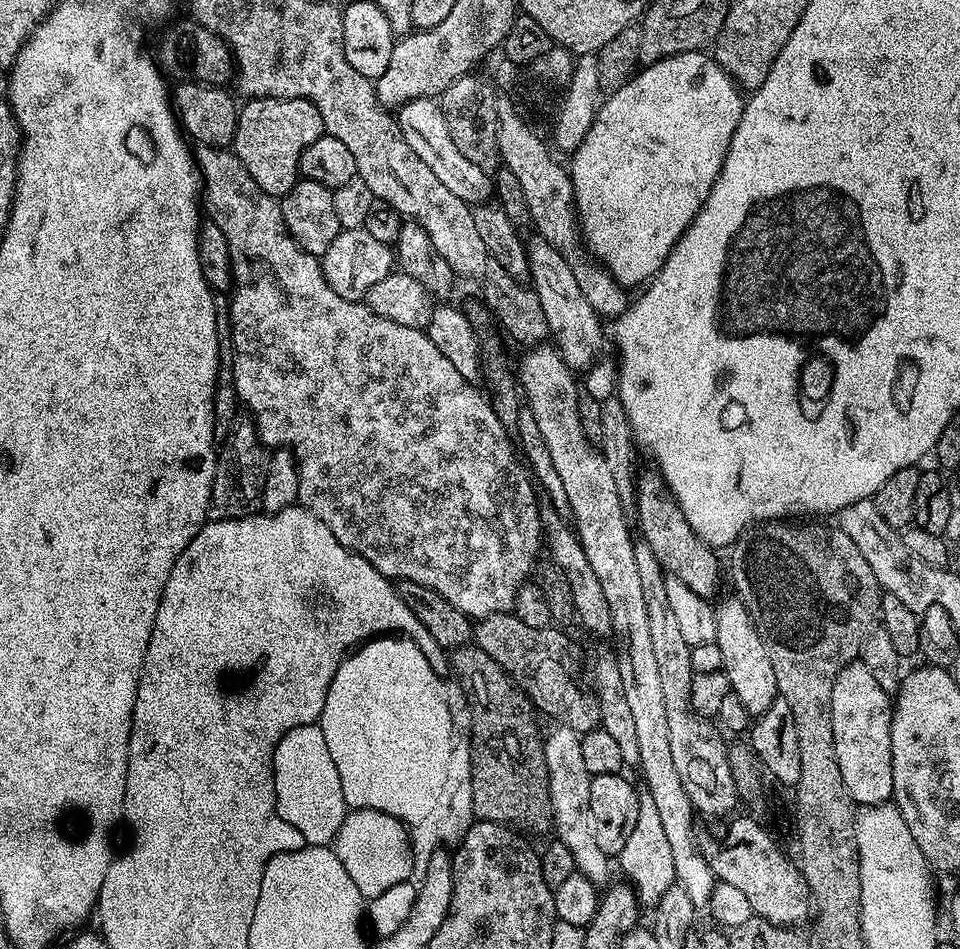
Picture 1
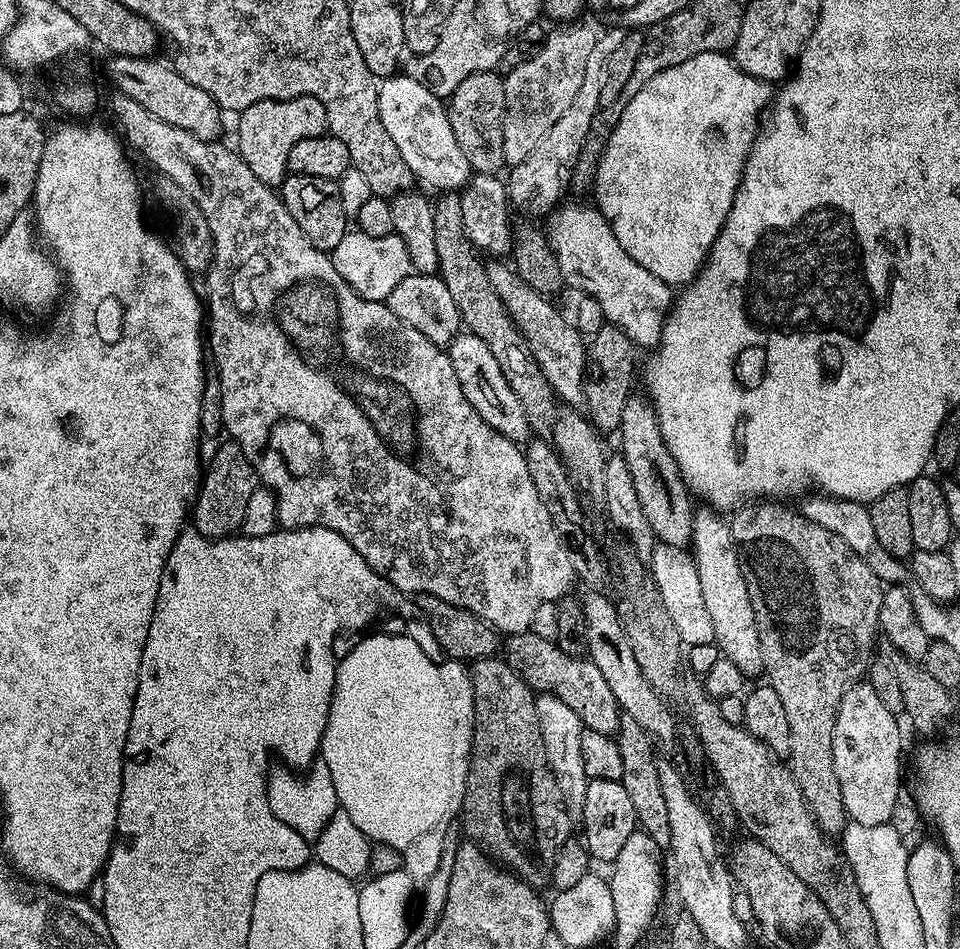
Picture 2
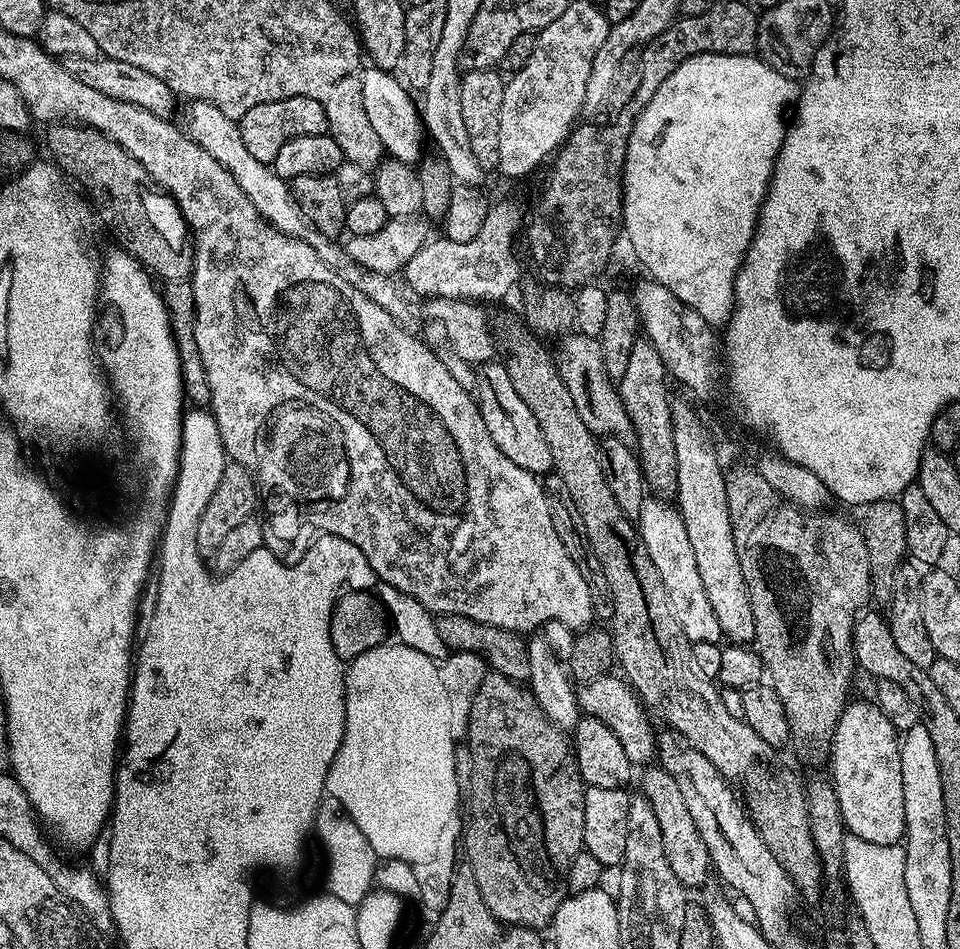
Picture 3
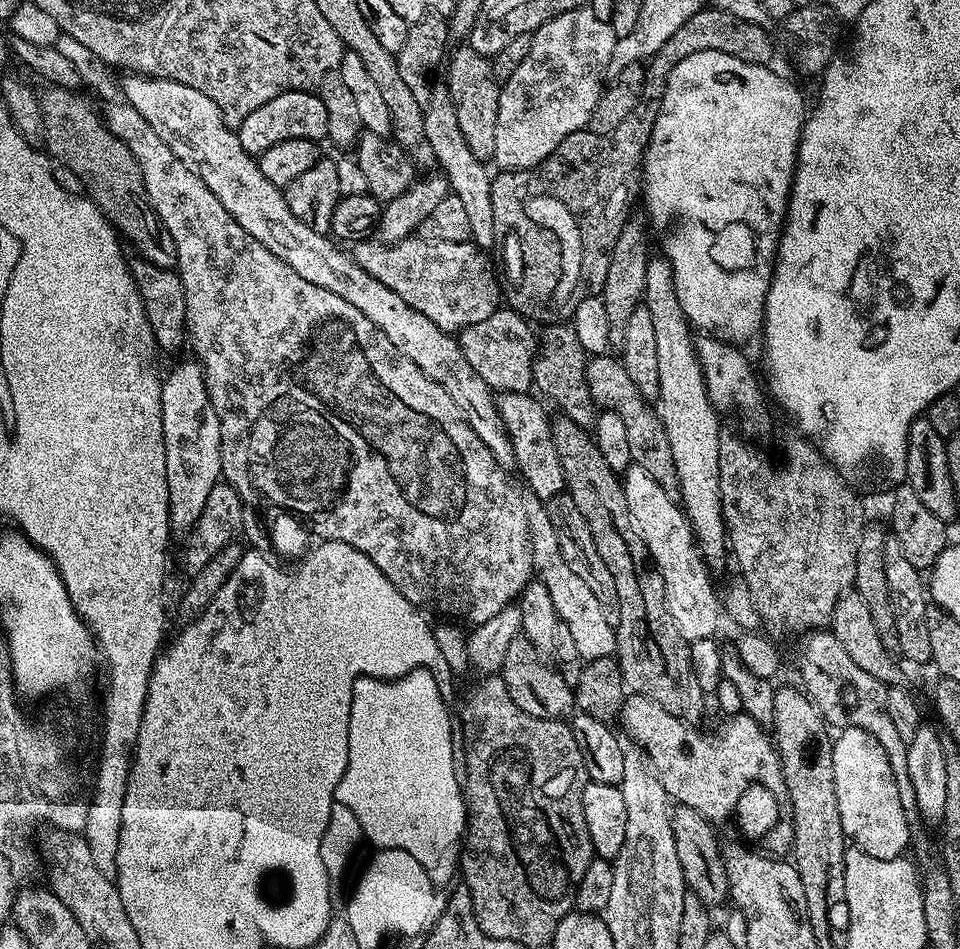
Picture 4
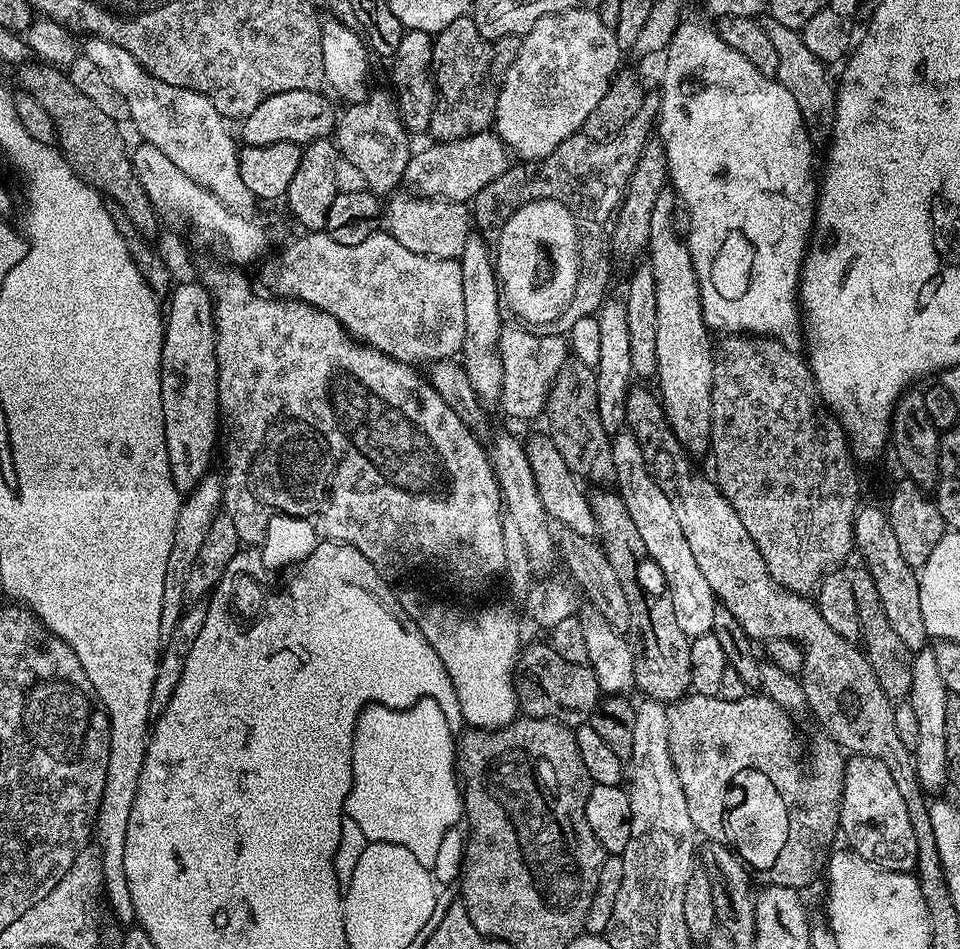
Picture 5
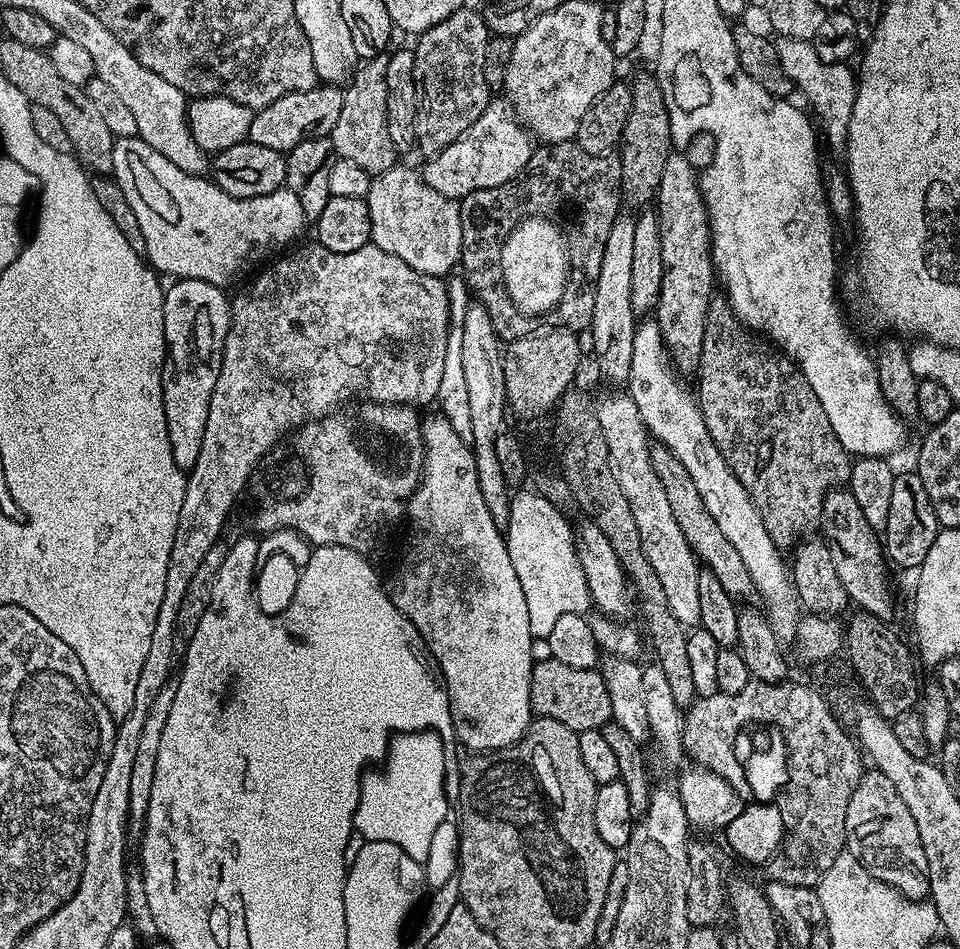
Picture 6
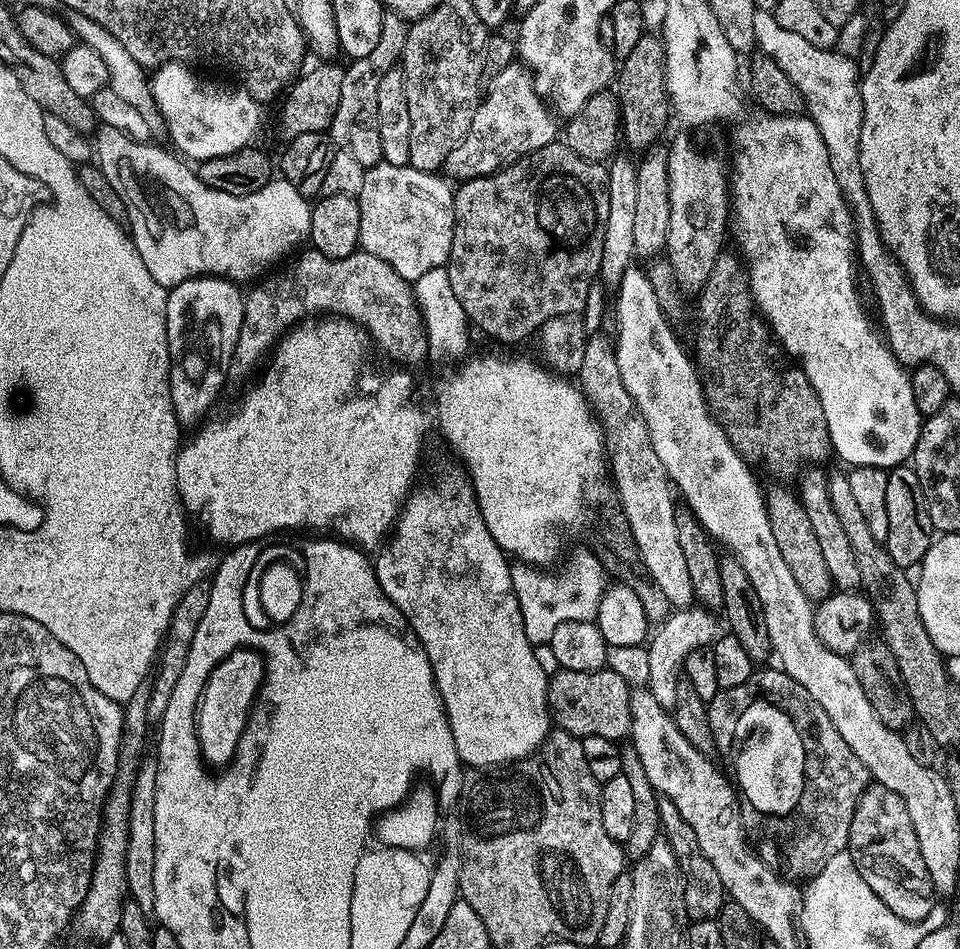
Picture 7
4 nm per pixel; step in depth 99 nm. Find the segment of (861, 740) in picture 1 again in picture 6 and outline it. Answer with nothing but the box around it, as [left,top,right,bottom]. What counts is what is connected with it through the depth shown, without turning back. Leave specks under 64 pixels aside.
[846,770,930,900]

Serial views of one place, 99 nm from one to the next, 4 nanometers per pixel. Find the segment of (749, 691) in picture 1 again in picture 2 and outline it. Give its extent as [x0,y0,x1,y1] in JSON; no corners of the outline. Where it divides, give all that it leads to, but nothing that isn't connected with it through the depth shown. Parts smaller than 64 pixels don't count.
[690,506,764,677]

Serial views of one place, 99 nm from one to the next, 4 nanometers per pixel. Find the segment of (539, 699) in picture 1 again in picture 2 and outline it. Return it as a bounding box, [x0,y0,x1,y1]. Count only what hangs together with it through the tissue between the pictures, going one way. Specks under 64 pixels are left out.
[506,630,617,734]

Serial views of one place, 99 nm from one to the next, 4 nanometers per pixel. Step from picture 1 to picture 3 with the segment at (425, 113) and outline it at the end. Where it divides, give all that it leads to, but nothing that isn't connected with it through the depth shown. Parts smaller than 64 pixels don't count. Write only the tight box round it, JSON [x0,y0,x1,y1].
[360,66,426,165]

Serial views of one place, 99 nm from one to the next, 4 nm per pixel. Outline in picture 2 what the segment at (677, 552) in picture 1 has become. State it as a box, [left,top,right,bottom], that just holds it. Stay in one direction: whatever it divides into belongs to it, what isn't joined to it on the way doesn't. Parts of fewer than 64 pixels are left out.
[618,394,694,549]

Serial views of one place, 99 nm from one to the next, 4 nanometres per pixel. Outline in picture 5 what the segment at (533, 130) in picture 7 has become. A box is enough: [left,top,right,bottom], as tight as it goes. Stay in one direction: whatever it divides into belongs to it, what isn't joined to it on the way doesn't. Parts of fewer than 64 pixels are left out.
[404,130,510,202]

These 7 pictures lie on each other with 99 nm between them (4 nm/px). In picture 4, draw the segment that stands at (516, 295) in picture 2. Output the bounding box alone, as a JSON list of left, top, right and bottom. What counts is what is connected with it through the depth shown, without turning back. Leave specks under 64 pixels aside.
[585,354,680,493]

